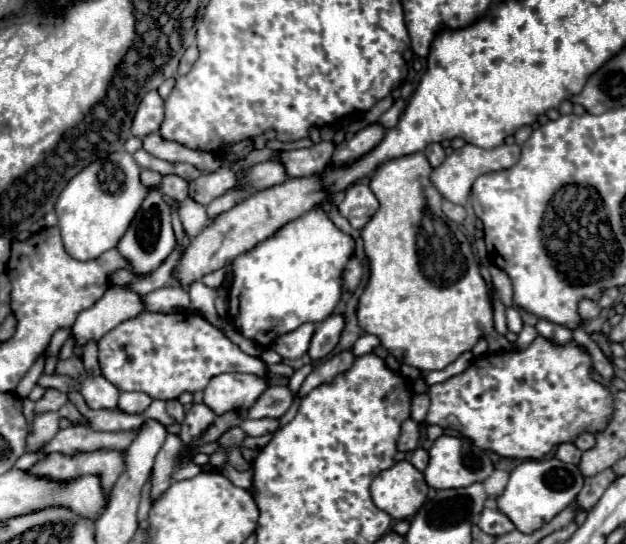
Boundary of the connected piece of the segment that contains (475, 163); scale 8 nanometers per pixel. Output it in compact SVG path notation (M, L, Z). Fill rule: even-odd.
M504 143L498 145L494 149L482 149L476 145L464 145L462 149L454 151L452 155L448 155L444 159L444 163L436 169L432 169L432 183L434 187L440 191L440 195L456 205L466 205L468 197L470 197L470 189L476 177L484 175L484 173L496 173L500 169L510 169L512 165L516 165L516 161L520 161L520 145L512 143Z

